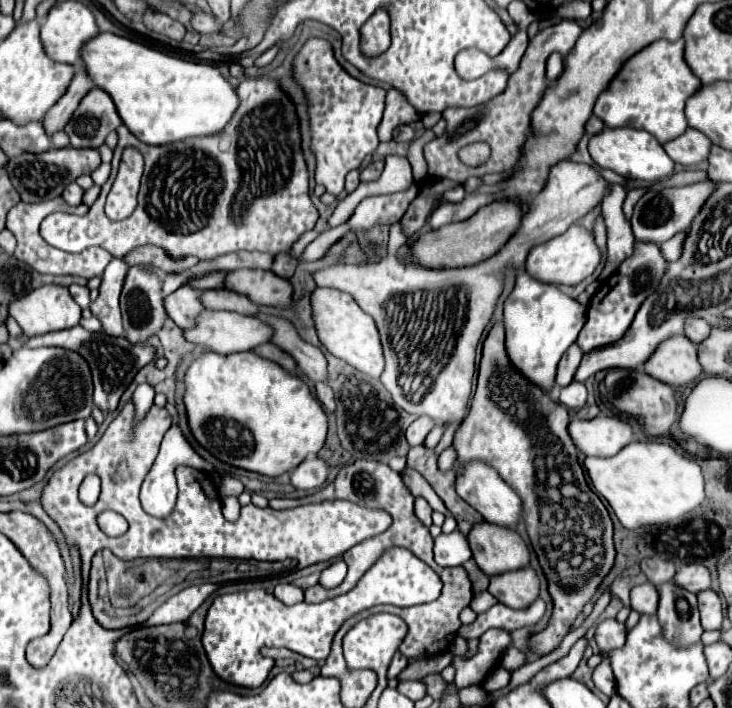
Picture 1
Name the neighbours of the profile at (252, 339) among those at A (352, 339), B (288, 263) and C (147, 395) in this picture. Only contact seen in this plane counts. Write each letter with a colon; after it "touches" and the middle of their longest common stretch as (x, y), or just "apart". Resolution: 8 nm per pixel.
A: apart
B: apart
C: apart

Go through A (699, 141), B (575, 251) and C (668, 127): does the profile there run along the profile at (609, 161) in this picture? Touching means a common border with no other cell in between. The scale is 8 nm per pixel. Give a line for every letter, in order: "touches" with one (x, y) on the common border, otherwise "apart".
A: touches (668, 155)
B: apart
C: touches (637, 128)

